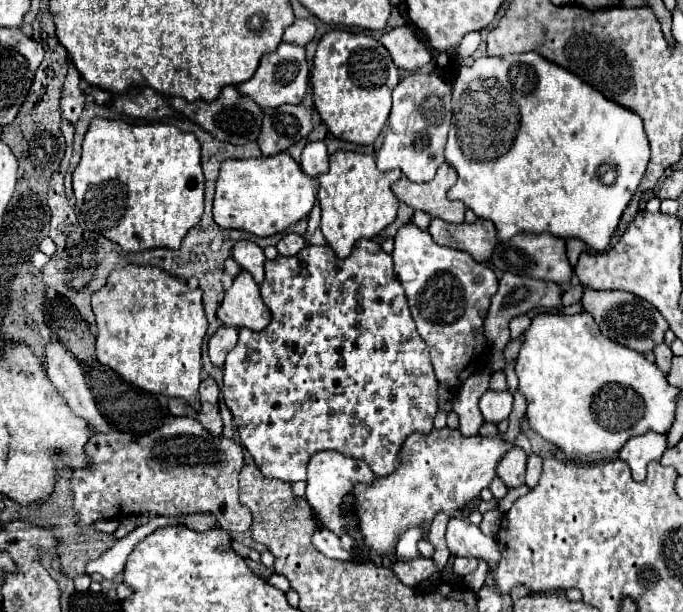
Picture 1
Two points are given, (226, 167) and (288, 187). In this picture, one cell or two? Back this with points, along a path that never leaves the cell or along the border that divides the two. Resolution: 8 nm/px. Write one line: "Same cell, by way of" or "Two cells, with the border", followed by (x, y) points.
Same cell, by way of (262, 179), (275, 192)

